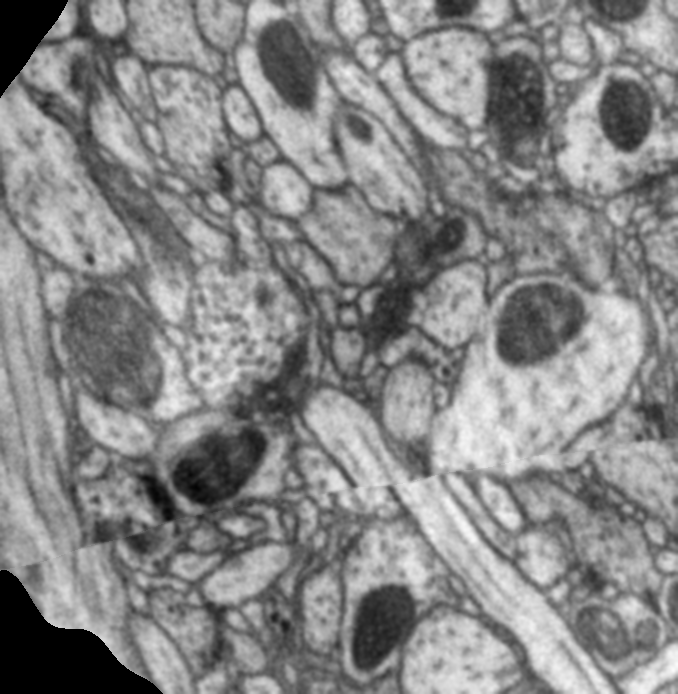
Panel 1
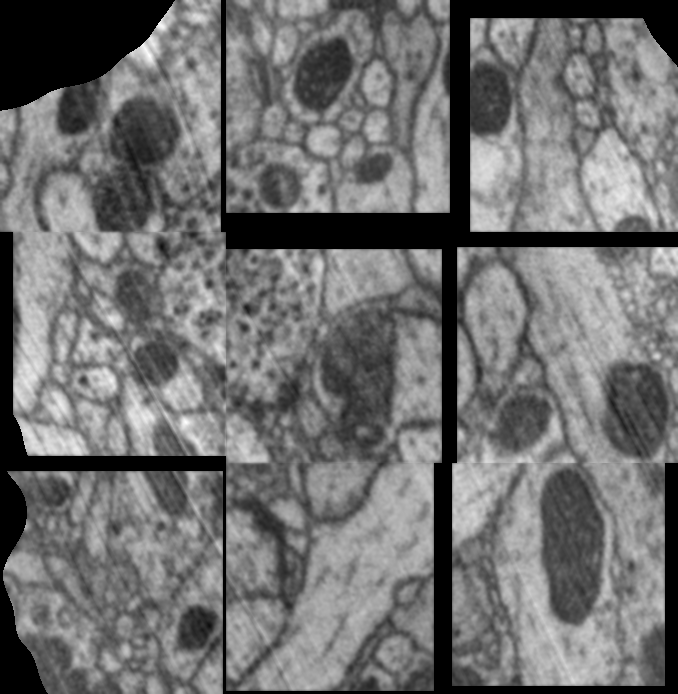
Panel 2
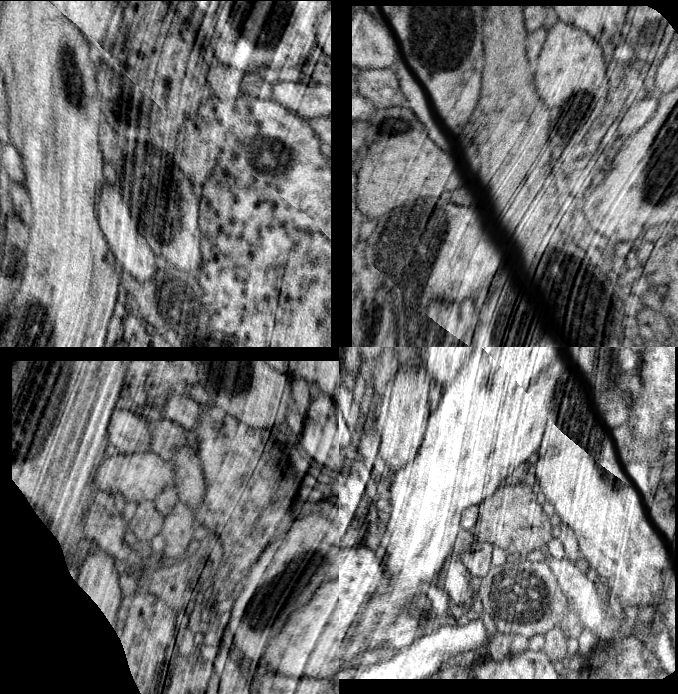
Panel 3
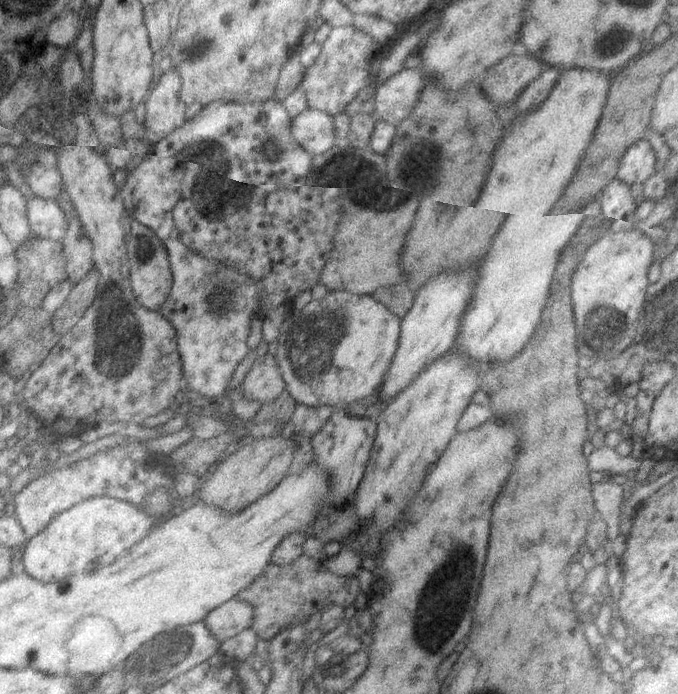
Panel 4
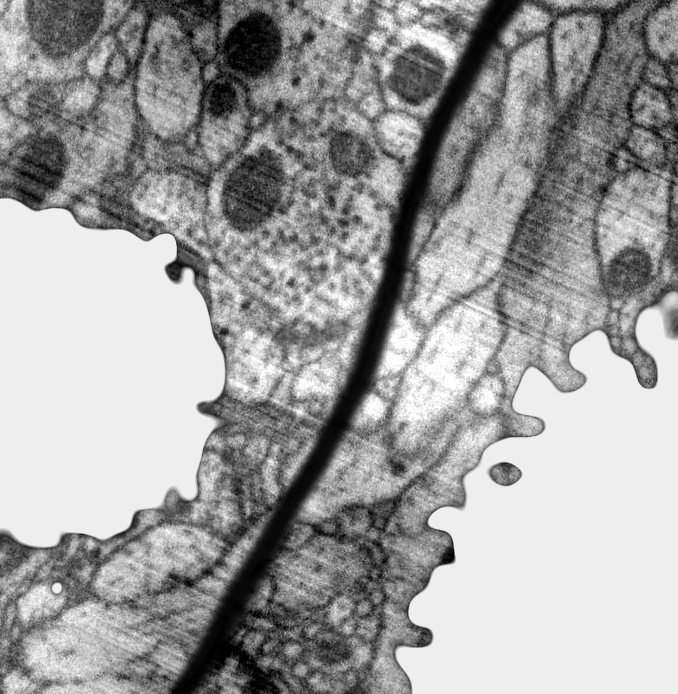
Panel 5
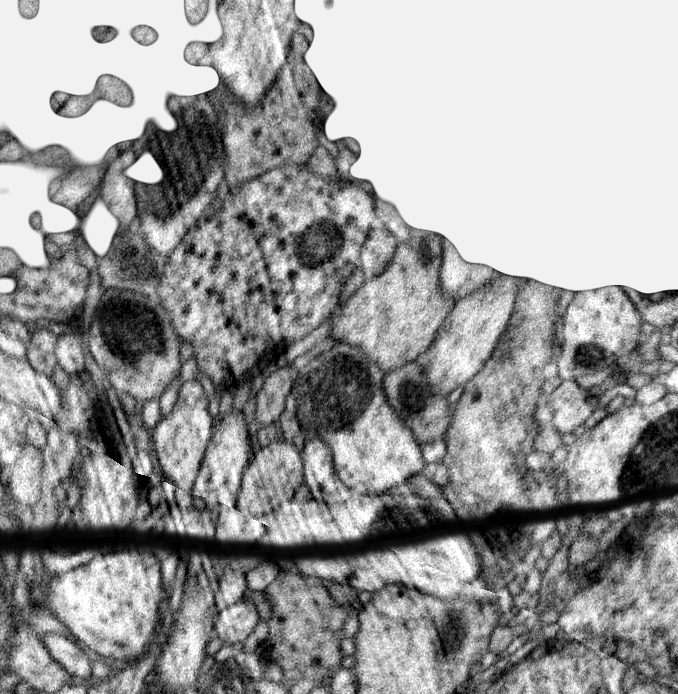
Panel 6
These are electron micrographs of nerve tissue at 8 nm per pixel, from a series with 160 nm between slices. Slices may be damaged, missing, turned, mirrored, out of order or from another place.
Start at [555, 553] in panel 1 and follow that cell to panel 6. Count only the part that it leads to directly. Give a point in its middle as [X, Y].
[236, 624]

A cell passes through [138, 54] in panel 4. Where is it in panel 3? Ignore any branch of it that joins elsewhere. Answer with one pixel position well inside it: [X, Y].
[126, 242]

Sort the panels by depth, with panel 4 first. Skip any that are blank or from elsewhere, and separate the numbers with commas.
4, 5, 2, 3, 6, 1

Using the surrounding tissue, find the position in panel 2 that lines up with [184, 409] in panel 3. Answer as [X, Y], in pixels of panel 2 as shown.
[122, 395]

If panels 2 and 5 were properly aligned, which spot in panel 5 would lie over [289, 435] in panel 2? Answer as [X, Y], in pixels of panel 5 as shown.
[311, 379]

